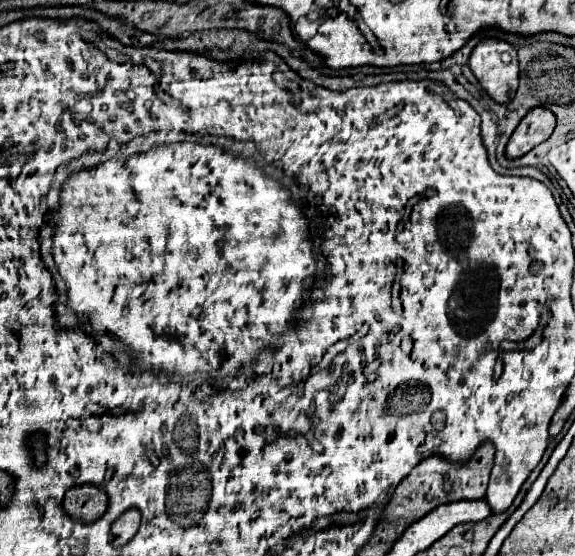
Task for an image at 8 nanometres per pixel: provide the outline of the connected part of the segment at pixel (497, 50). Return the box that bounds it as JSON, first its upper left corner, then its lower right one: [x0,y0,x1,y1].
[470,38,518,104]

